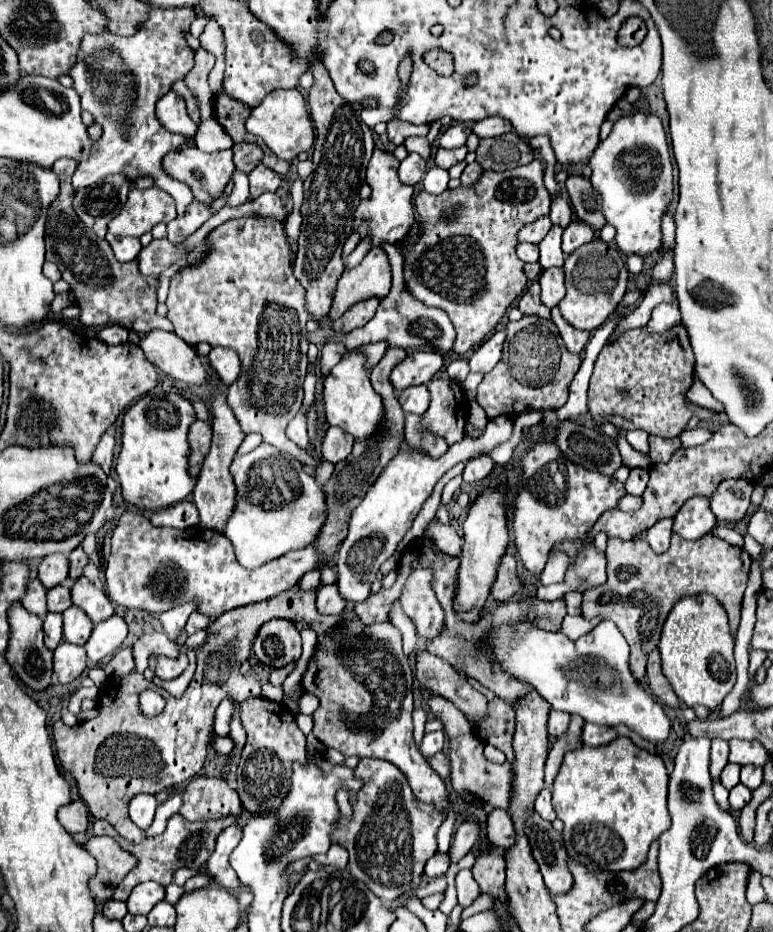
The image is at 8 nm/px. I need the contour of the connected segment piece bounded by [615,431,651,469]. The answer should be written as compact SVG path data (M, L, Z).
M623 431L617 435L615 443L617 443L619 451L621 451L623 463L625 463L629 469L633 469L633 467L649 467L649 465L651 465L651 459L649 459L645 453L635 451L635 449L627 443L627 439L625 439L625 433L623 433Z

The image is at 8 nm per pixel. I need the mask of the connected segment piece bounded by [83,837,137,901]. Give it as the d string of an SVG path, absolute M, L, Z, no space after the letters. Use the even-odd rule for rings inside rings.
M91 837L83 849L97 859L97 873L89 879L91 895L97 901L109 901L115 887L137 865L137 859L123 851L111 837Z

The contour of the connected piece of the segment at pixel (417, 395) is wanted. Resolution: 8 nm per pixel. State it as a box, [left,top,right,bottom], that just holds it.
[399,385,429,413]

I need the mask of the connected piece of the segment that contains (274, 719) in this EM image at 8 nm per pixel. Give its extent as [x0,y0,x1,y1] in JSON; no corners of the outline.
[237,699,307,815]

